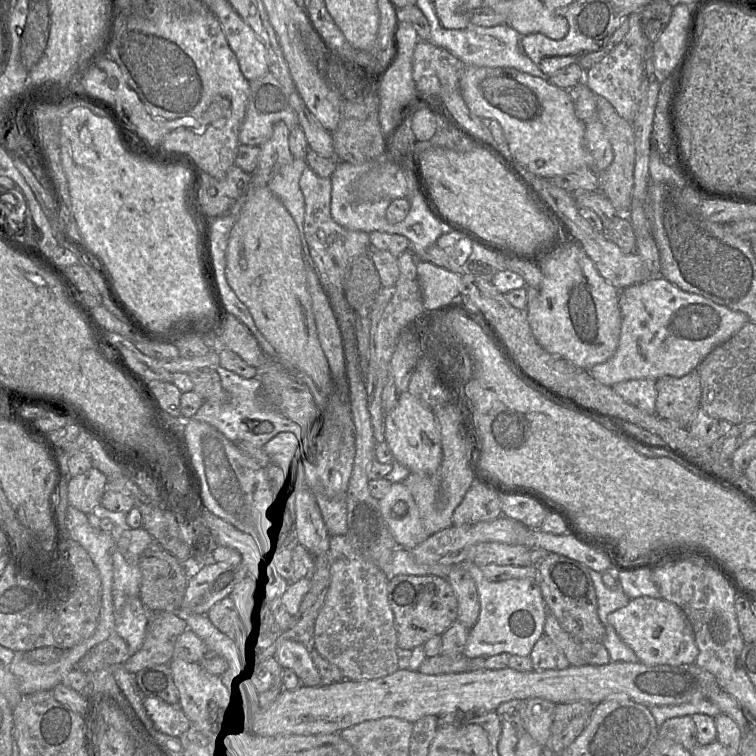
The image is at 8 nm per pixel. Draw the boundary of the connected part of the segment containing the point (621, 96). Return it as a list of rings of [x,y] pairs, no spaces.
[[[632,13],[627,18],[630,26],[628,33],[618,45],[610,48],[600,62],[586,71],[585,83],[595,95],[604,97],[620,117],[632,122],[638,110],[644,61],[650,44],[641,28],[640,14]]]

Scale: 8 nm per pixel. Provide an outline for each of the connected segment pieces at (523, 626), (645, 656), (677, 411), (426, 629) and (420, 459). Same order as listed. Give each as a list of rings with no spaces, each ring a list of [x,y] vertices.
[[[470,560],[459,565],[473,578],[480,601],[480,613],[477,622],[470,629],[463,653],[468,659],[492,656],[500,653],[529,656],[536,642],[543,635],[547,615],[541,588],[535,579],[508,579],[504,581],[488,580],[481,568]]]
[[[642,596],[608,615],[616,633],[646,665],[682,665],[694,663],[699,653],[692,625],[676,604],[662,598]]]
[[[697,369],[682,377],[662,377],[655,381],[655,413],[687,426],[700,408],[701,385]]]
[[[396,575],[389,582],[388,601],[395,617],[398,645],[408,649],[423,645],[435,635],[441,635],[458,618],[458,599],[456,593],[447,579],[441,576]]]
[[[409,391],[399,394],[396,406],[385,413],[383,425],[384,439],[392,451],[393,458],[410,472],[432,474],[439,468],[443,457],[439,425],[432,409]]]

